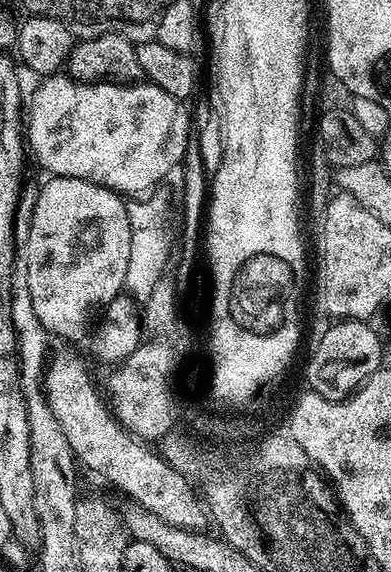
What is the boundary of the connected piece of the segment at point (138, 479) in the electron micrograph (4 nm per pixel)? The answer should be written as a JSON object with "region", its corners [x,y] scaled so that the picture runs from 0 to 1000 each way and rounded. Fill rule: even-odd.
{"region":[[[153,614],[141,621],[143,615],[120,629],[107,682],[148,743],[159,743],[159,757],[169,757],[169,771],[179,771],[197,811],[289,844],[312,864],[338,871],[340,881],[394,897],[394,904],[425,911],[425,918],[512,928],[527,914],[527,888],[512,867],[419,804],[417,794],[389,795],[379,783],[386,780],[330,760],[297,738],[269,699],[253,698],[212,631],[189,615]]]}

